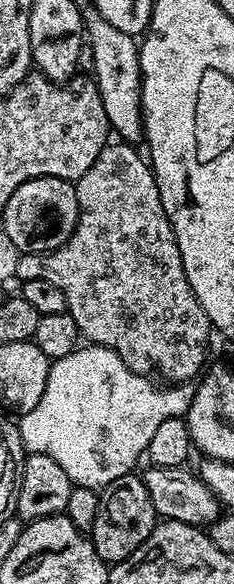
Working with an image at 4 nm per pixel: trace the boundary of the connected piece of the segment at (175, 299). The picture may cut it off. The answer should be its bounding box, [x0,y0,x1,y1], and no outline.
[17,141,213,385]

